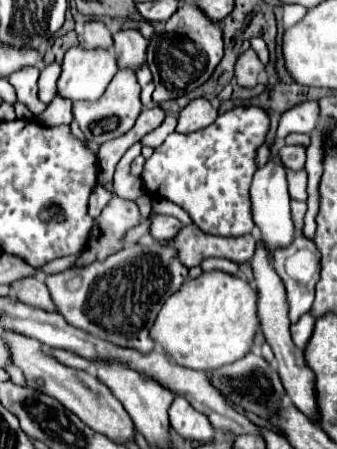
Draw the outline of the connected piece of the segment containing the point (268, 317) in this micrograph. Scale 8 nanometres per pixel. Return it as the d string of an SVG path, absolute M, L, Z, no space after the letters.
M257 243L257 249L255 249L255 255L251 259L251 267L253 267L253 273L255 273L255 287L257 287L257 307L259 307L259 325L261 325L261 331L267 339L267 343L271 345L273 353L275 353L275 359L277 359L277 371L279 371L279 377L283 381L283 387L287 391L287 397L291 399L291 403L303 411L309 419L315 421L315 379L311 375L311 369L305 367L303 363L303 351L291 341L291 335L289 335L289 303L287 303L287 291L285 291L285 285L281 281L281 277L277 275L275 267L273 267L273 261L271 261L271 253L261 245Z

